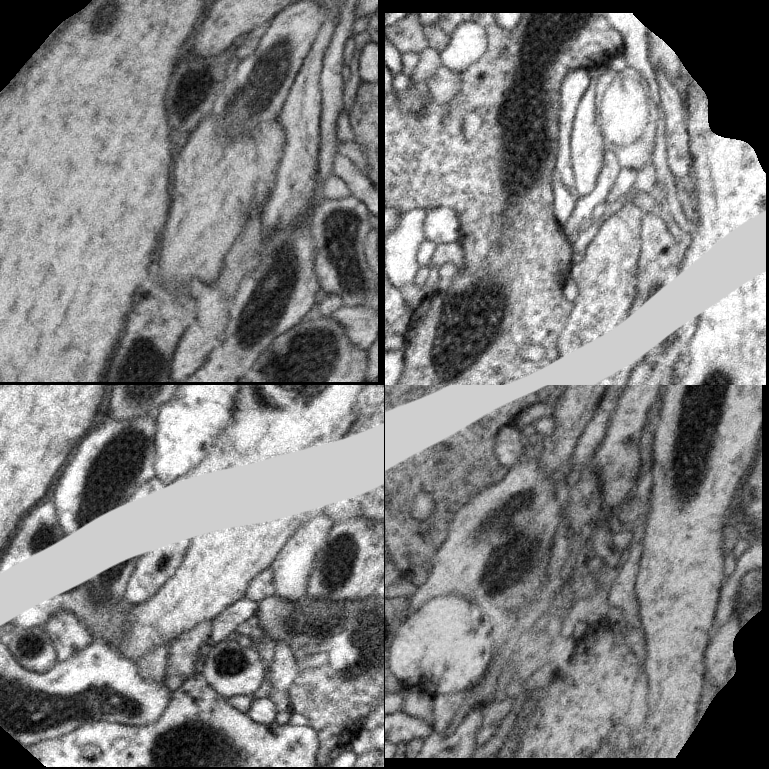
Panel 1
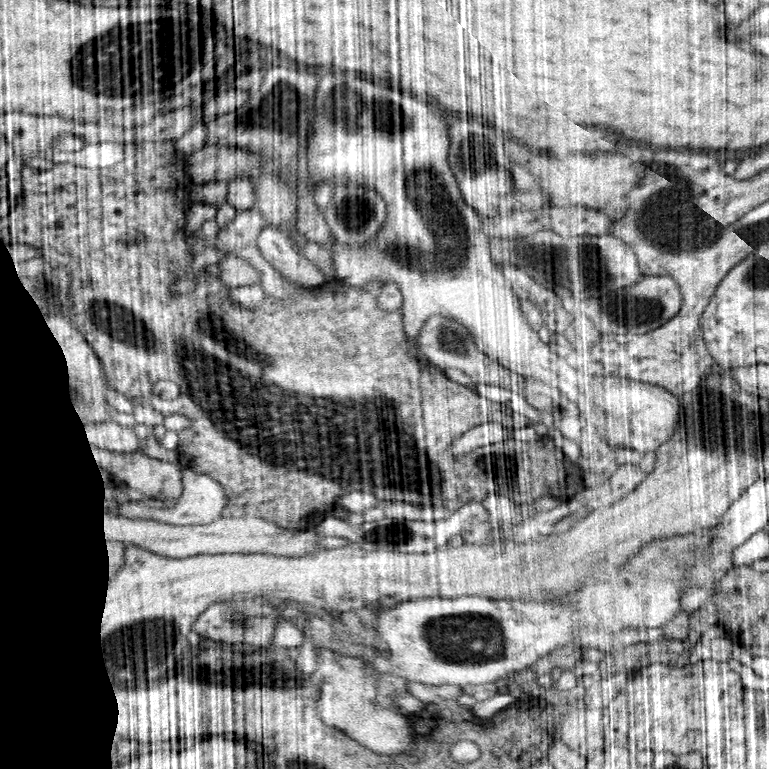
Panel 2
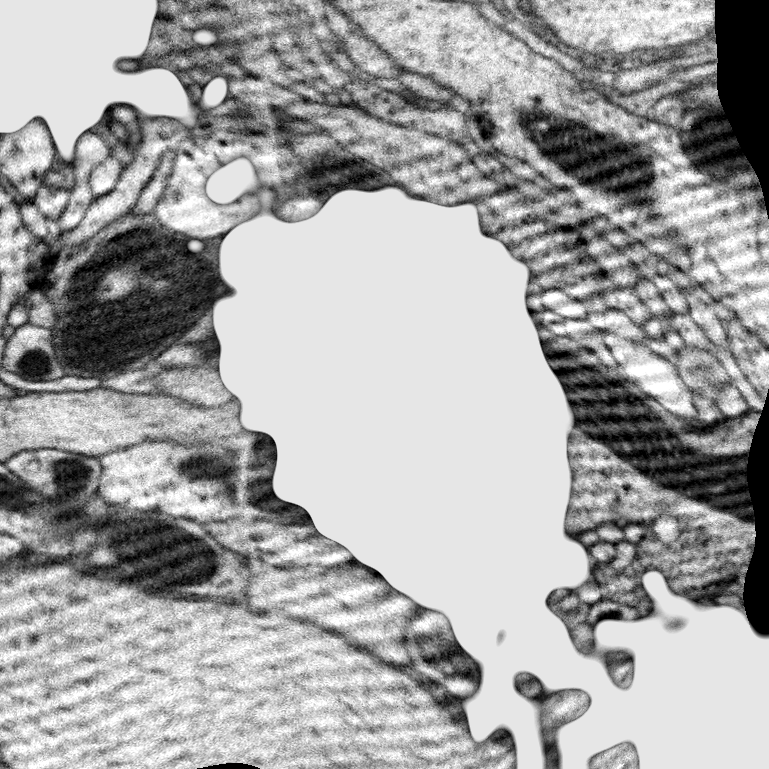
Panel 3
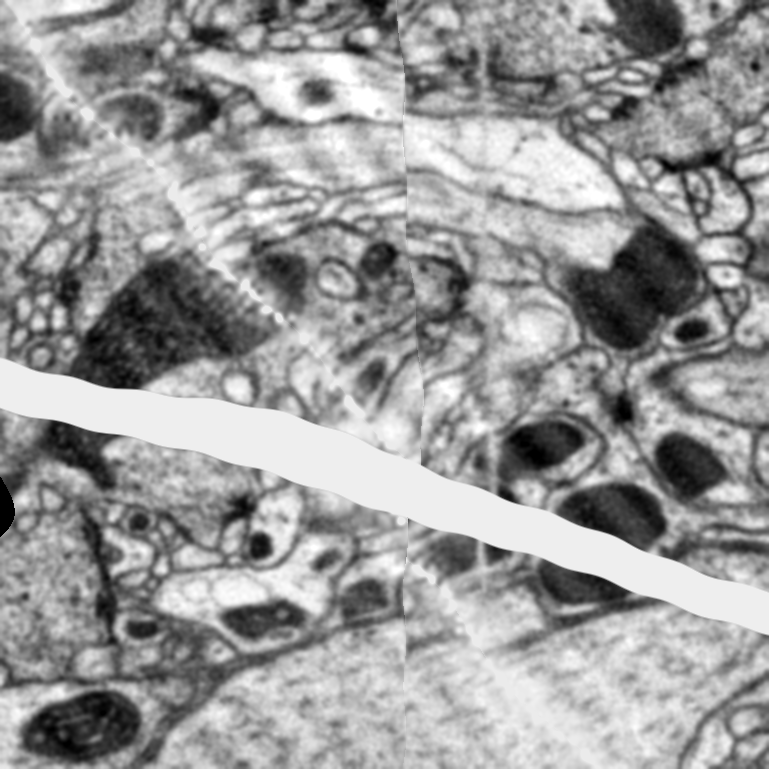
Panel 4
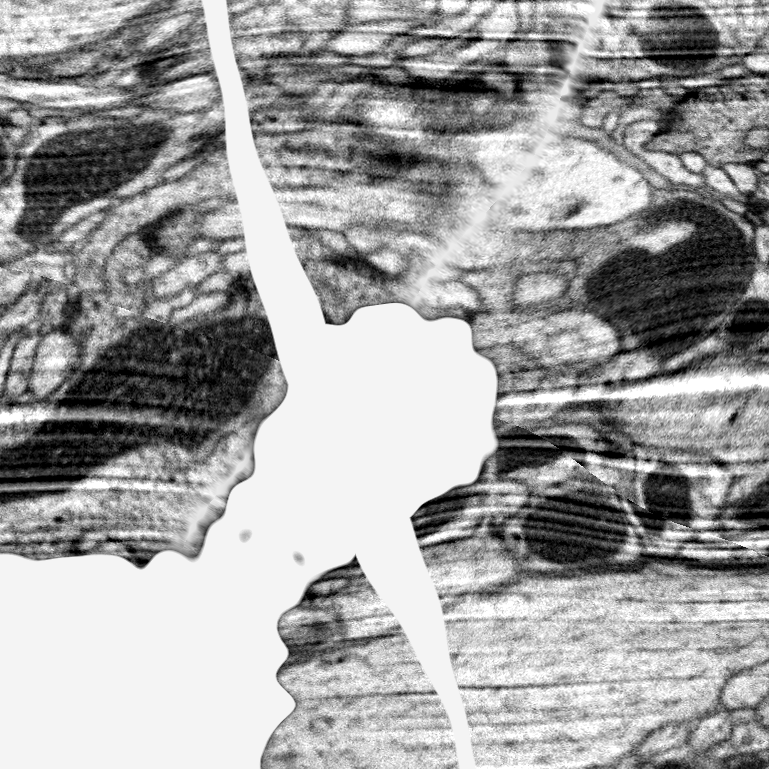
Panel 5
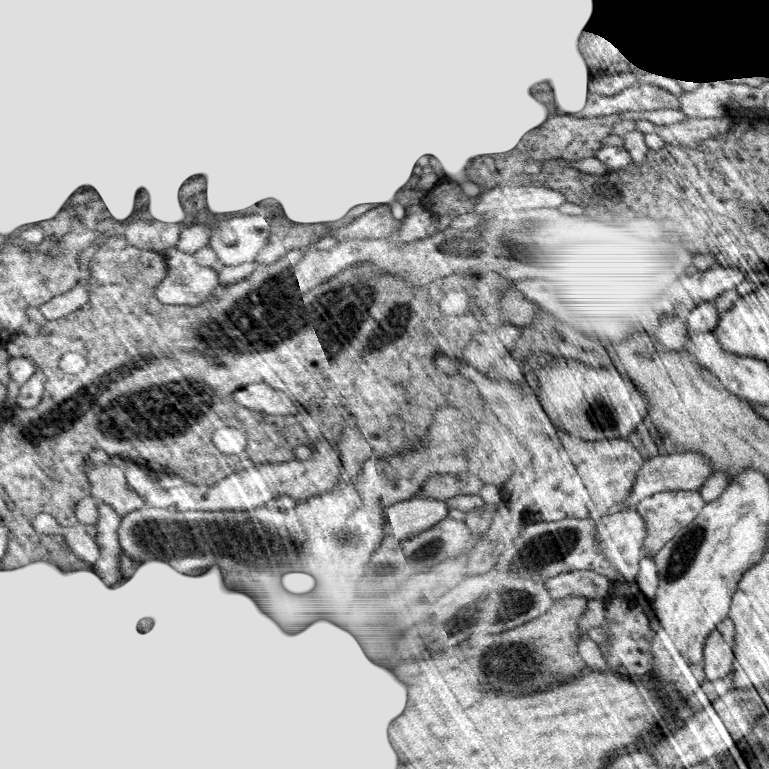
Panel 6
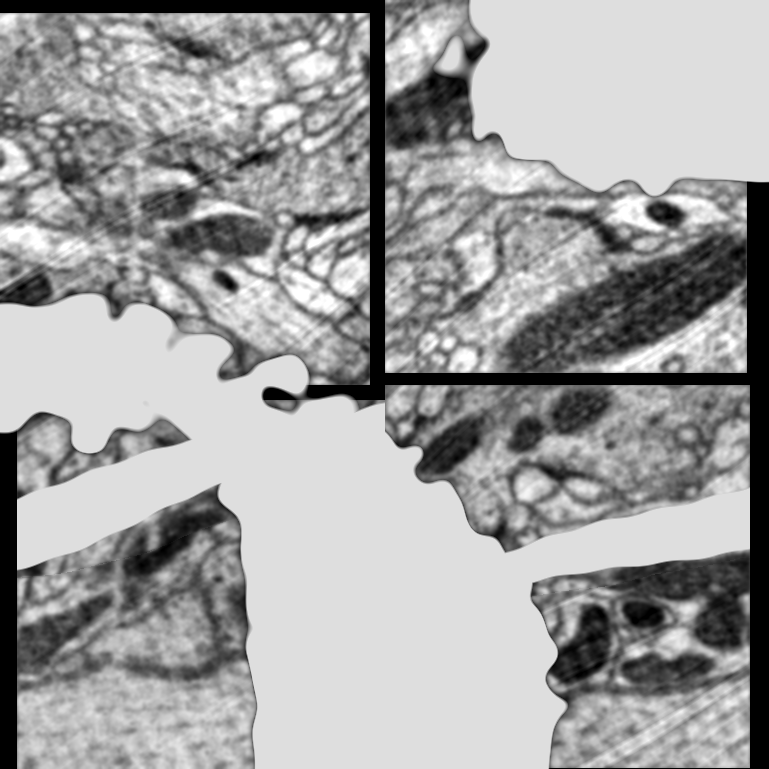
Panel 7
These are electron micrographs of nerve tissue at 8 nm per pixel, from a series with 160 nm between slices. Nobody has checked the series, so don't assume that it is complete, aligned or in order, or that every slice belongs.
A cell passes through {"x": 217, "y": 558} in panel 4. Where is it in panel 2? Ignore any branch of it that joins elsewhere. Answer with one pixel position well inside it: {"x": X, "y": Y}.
{"x": 269, "y": 196}

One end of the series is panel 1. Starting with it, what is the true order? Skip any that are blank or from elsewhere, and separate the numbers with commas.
1, 3, 5, 4, 2, 7, 6

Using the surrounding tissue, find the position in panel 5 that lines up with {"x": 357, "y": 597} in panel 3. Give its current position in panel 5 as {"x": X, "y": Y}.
{"x": 346, "y": 605}

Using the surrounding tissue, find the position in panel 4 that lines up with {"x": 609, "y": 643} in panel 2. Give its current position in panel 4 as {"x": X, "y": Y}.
{"x": 471, "y": 109}

